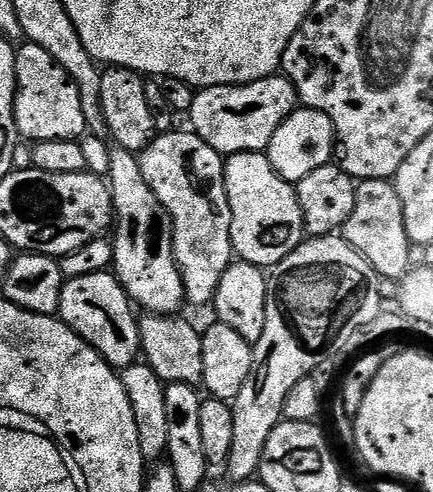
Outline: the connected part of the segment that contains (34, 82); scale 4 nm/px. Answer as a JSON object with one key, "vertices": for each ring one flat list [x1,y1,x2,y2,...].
{"vertices":[[21,43,16,54,16,131,28,142,42,140,79,141,85,135,88,120,84,117,84,100,80,88,72,81,65,65,58,63,42,46]]}

